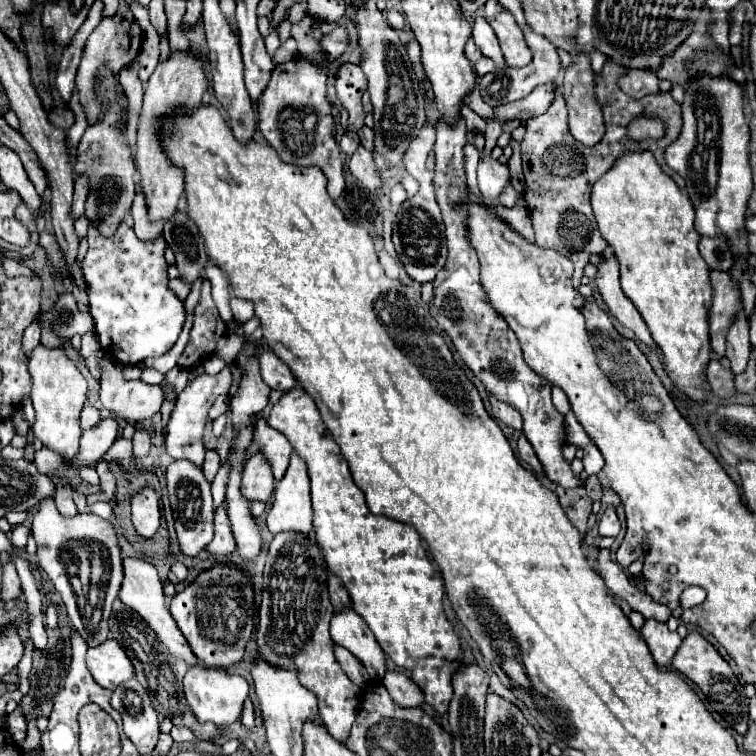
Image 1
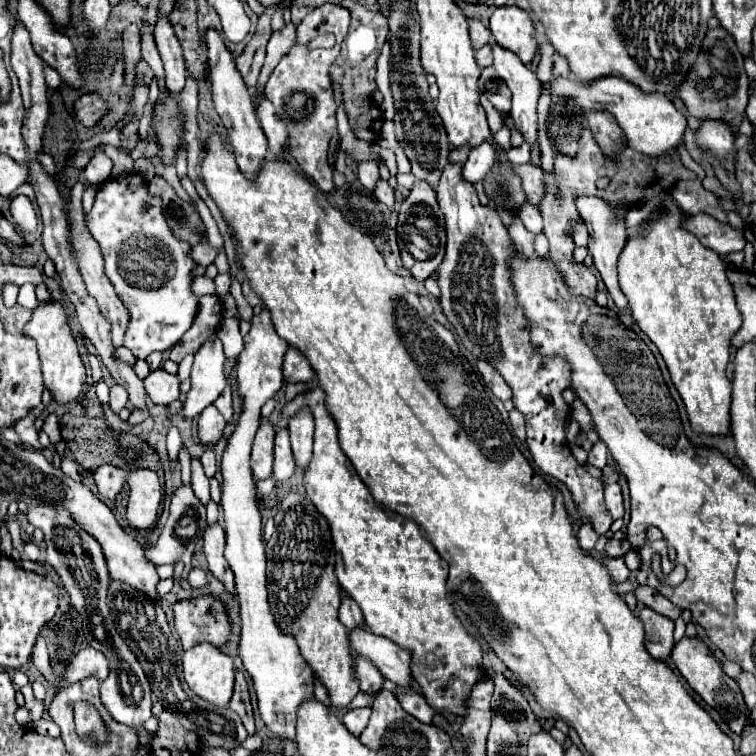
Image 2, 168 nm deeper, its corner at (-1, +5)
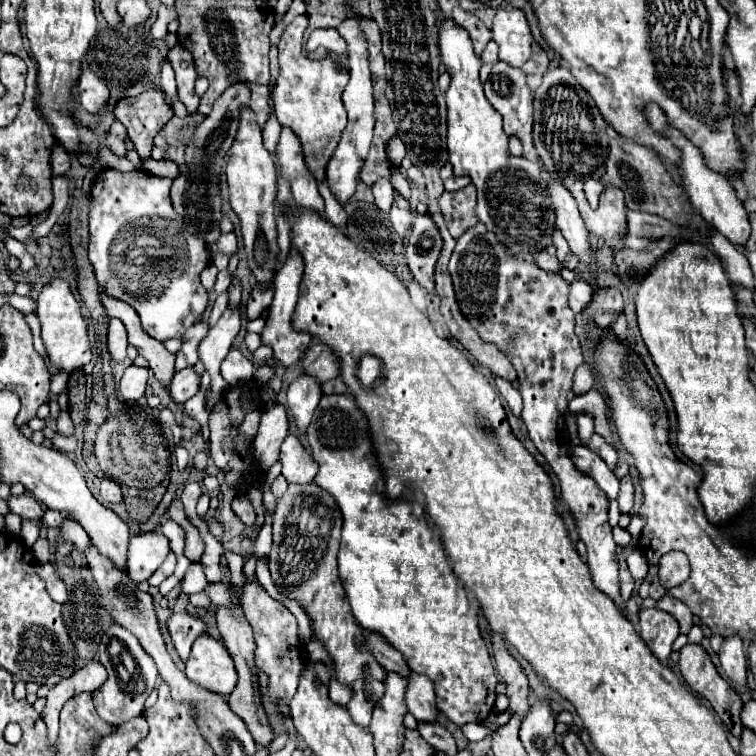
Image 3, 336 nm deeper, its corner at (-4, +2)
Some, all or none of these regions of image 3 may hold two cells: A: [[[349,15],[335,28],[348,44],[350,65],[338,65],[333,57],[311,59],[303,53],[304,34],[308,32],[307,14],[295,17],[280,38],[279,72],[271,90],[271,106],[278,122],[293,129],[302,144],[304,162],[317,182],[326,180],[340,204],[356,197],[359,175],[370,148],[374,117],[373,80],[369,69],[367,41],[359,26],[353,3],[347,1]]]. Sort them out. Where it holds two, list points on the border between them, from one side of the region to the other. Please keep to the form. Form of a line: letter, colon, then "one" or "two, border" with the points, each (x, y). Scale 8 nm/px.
A: two, border (346, 65), (348, 79), (341, 94), (346, 111), (346, 124), (326, 165), (325, 179)

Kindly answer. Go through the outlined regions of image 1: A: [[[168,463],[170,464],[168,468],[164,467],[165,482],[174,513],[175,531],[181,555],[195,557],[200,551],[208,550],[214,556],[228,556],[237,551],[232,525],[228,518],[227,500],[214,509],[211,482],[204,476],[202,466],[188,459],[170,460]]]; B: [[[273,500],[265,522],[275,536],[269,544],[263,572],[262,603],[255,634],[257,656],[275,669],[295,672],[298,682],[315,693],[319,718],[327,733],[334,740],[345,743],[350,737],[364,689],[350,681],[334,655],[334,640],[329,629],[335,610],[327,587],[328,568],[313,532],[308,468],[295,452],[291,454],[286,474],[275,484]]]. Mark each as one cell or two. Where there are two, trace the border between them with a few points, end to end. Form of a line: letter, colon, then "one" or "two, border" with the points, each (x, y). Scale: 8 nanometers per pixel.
A: two, border (215, 510), (212, 518), (213, 536), (205, 549)
B: two, border (312, 532), (302, 534), (293, 531), (283, 531), (275, 535)

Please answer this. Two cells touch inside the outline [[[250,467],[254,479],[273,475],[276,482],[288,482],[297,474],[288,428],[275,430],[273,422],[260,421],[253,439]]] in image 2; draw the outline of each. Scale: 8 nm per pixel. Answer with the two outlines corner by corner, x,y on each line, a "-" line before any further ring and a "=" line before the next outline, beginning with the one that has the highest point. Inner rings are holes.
262,419
253,439
250,454
250,467
254,479
265,479
273,475
275,435
273,422
=
288,428
276,430
274,439
273,476
276,482
288,482
297,474
295,457
292,453

